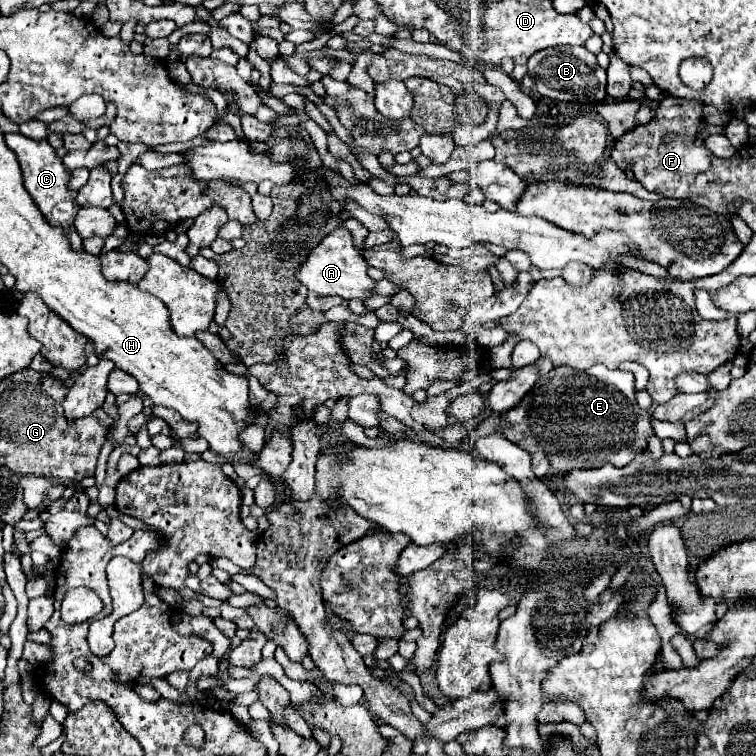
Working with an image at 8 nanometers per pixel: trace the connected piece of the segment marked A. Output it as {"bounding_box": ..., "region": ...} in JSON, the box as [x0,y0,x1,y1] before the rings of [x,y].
{"bounding_box":[295,226,375,300],"region":[[[339,226],[329,236],[325,236],[325,240],[321,240],[321,244],[317,244],[317,248],[313,248],[313,252],[309,252],[309,256],[299,266],[295,276],[309,290],[323,294],[323,296],[339,294],[343,300],[351,300],[351,298],[365,300],[371,296],[369,290],[375,286],[375,280],[371,280],[367,276],[365,258],[361,254],[361,250],[355,250],[351,234],[345,226]]]}

